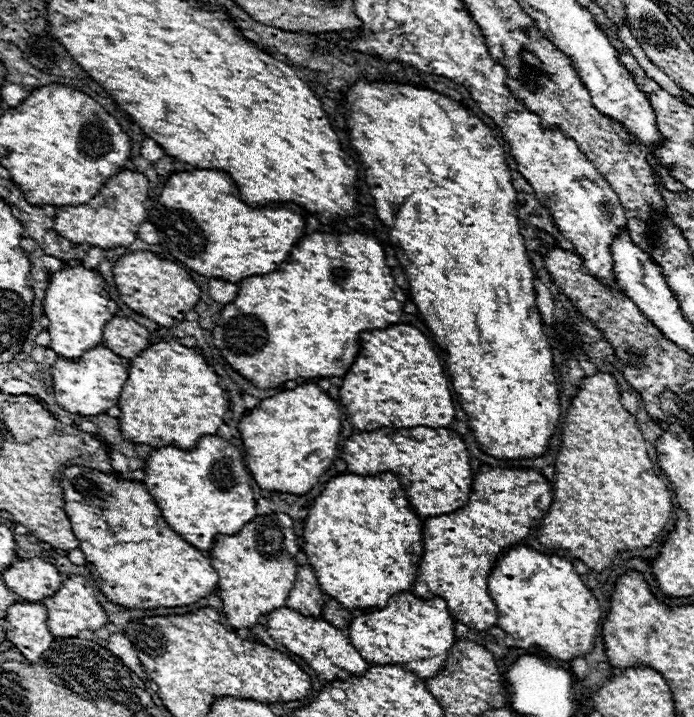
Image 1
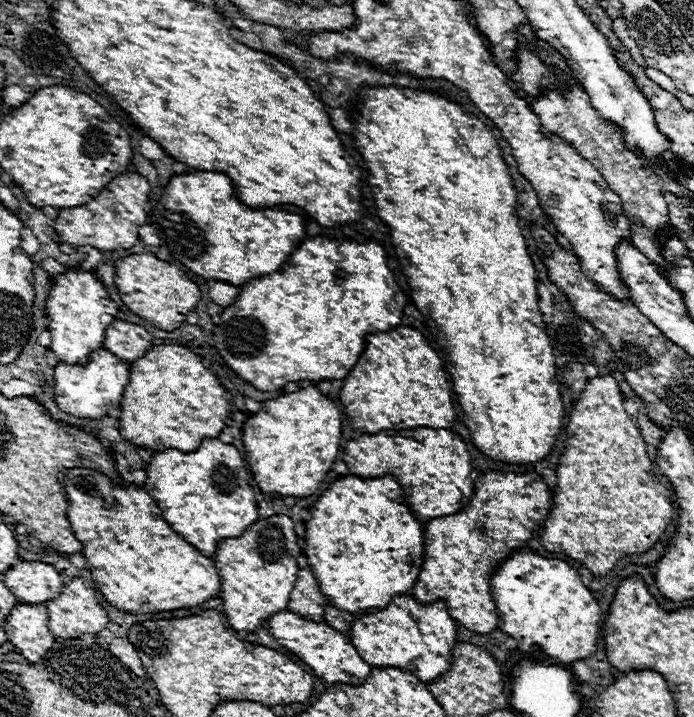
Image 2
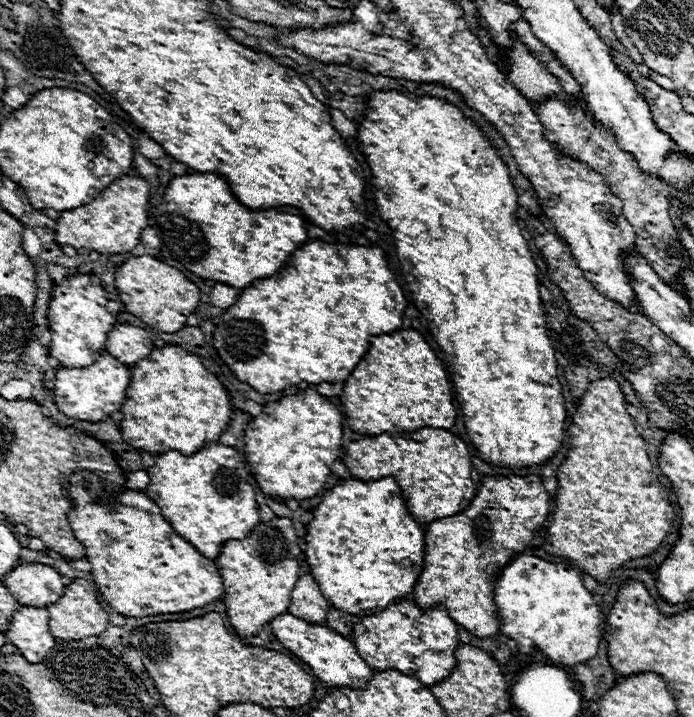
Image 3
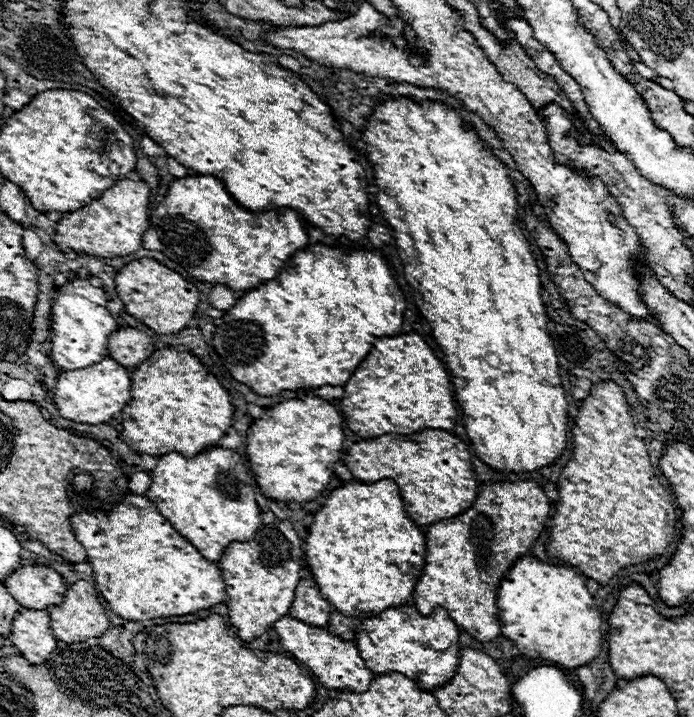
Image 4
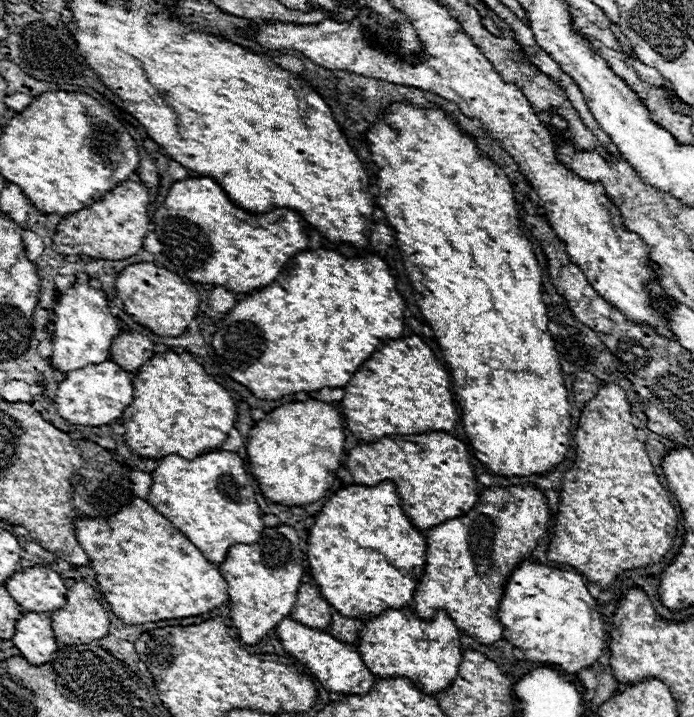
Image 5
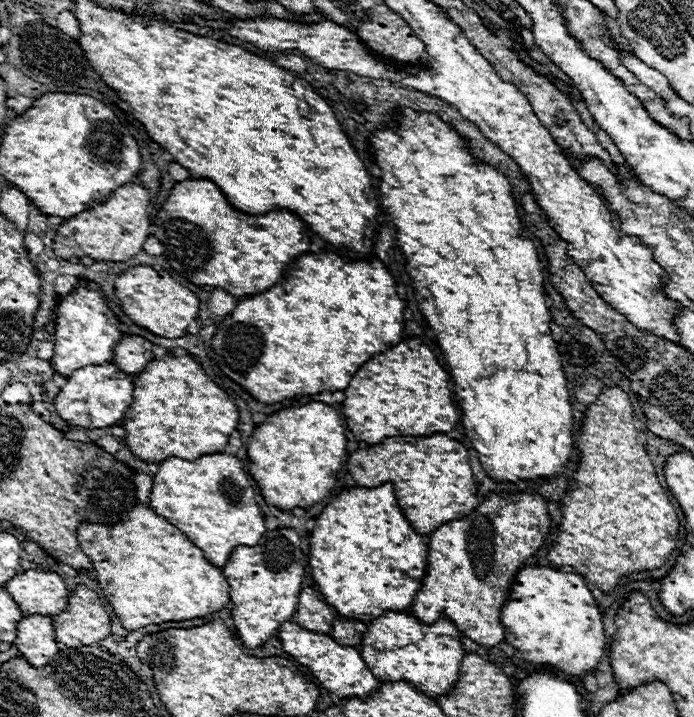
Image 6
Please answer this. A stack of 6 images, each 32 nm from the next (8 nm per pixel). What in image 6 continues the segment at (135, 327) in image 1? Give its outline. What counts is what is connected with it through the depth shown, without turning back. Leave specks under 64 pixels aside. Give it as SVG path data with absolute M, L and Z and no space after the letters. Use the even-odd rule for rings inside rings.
M122 336L114 348L114 364L126 374L138 374L154 358L154 344L142 336Z

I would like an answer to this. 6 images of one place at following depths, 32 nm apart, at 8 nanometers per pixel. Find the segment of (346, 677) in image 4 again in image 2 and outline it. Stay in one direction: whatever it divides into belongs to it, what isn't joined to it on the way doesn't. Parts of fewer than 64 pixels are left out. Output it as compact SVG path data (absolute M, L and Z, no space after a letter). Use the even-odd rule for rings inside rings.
M280 610L268 620L268 626L270 626L270 634L282 646L286 646L300 660L304 660L328 684L334 684L334 682L354 684L354 682L362 682L370 674L370 666L356 652L356 648L352 646L352 640L346 634L338 634L338 630L334 630L326 622L312 622L290 610Z

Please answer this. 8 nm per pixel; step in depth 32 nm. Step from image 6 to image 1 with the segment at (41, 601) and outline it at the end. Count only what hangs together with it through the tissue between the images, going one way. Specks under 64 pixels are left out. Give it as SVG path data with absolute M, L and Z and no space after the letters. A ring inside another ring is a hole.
M38 556L28 560L20 558L2 572L4 584L28 602L40 602L42 598L52 596L60 588L62 578L64 576L58 574L50 562Z

